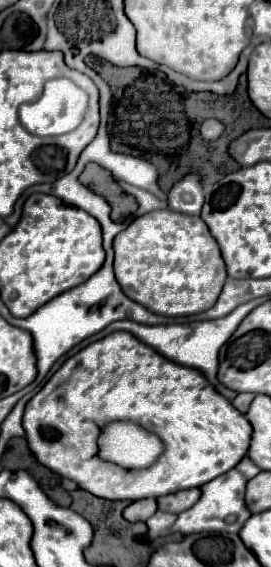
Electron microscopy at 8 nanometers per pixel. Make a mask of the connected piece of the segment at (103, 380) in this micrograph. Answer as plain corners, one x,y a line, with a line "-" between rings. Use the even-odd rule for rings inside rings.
112,332
108,334
106,338
98,340
98,342
92,342
88,344
86,348
82,348
78,354
70,356
54,374
52,378
42,386
42,390
26,404
26,410
24,410
24,418
22,418
22,426
26,430
26,440
28,440
28,446
32,450
32,454
36,456
36,460
50,468
52,472
64,476
64,478
70,478
74,480
82,490
98,496
98,498
106,498
106,500
142,500
142,498
158,498
158,496
164,496
164,494
172,494
176,490
188,490
188,488
200,488
202,484
214,480
216,476
220,474
226,474
228,470
232,470
248,452
248,446
250,446
250,436
252,436
252,426
250,422
246,420
244,414
240,414
224,396
220,396
210,384
208,380
198,372
198,370
192,370
192,368
186,368
186,366
180,366
180,364
174,364
166,358
162,358
160,354
156,354
156,350
152,350
150,346
146,346
144,342
140,342
138,338
134,338
132,334
128,332
-
112,420
132,420
132,422
138,422
138,424
144,424
144,428
148,428
150,432
154,430
154,434
158,434
164,444
166,444
166,452
164,456
160,456
160,462
156,462
156,466
150,466
148,470
124,470
124,468
118,468
118,466
112,466
112,464
106,464
98,458
98,444
96,444
96,438
98,438
98,428
100,426
106,426
108,422

